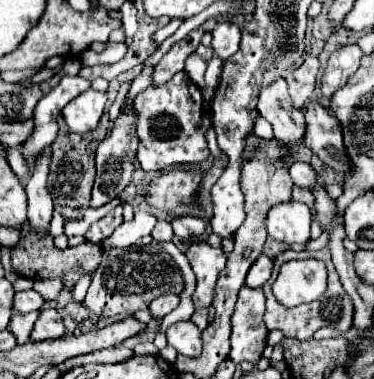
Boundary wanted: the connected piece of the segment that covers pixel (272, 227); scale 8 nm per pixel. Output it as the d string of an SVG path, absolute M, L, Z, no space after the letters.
M287 201L267 213L267 233L281 243L307 243L311 231L311 209L299 201Z

